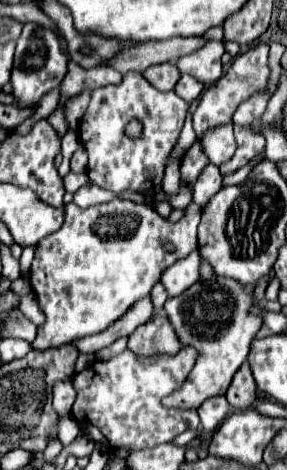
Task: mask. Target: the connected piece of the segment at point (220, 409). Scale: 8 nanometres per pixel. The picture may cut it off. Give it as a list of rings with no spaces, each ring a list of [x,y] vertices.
[[[224,395],[208,398],[208,402],[204,402],[198,408],[201,429],[206,432],[214,432],[218,428],[218,424],[228,416],[229,411],[230,406]]]

